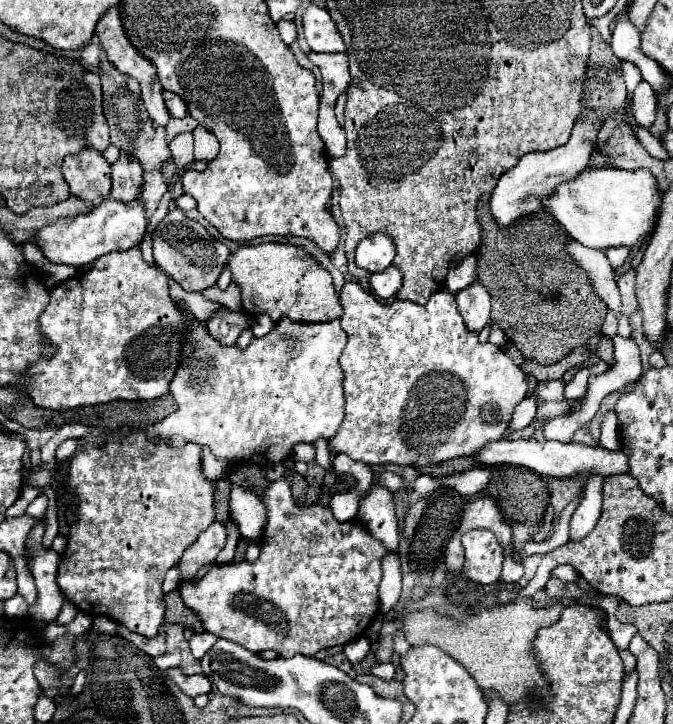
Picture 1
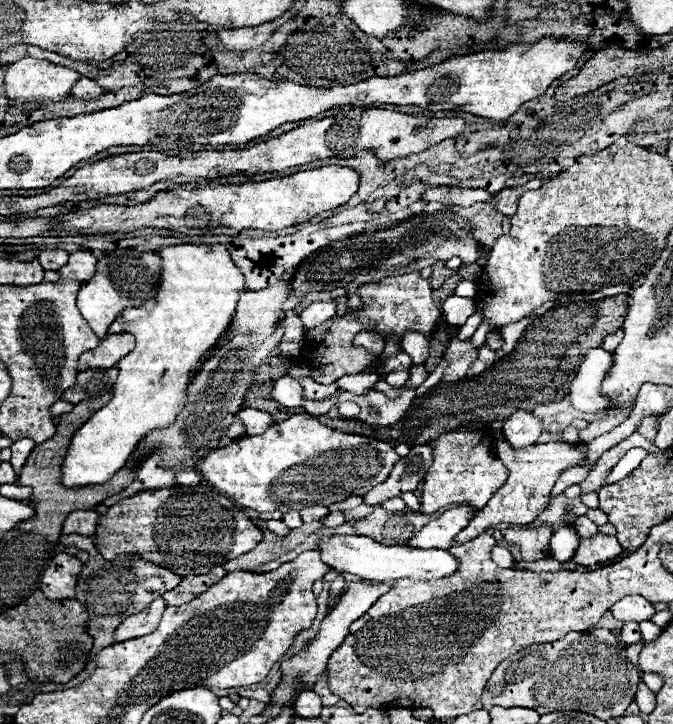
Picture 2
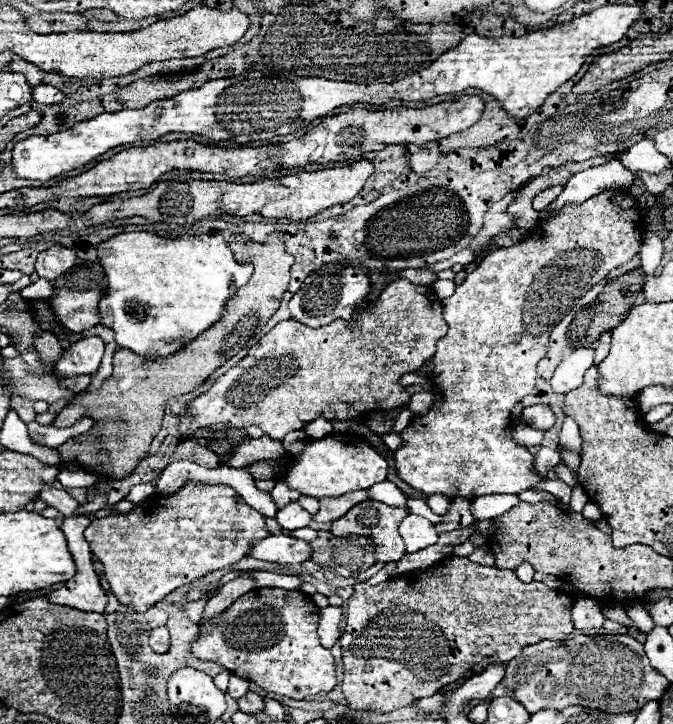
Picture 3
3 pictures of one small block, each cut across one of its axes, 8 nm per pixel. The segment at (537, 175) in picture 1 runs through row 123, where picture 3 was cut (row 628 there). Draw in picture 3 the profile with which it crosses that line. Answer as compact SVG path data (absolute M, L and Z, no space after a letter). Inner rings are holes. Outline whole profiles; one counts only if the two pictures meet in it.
M580 598L572 607L571 614L574 628L578 630L602 628L606 622L602 608L590 598Z

